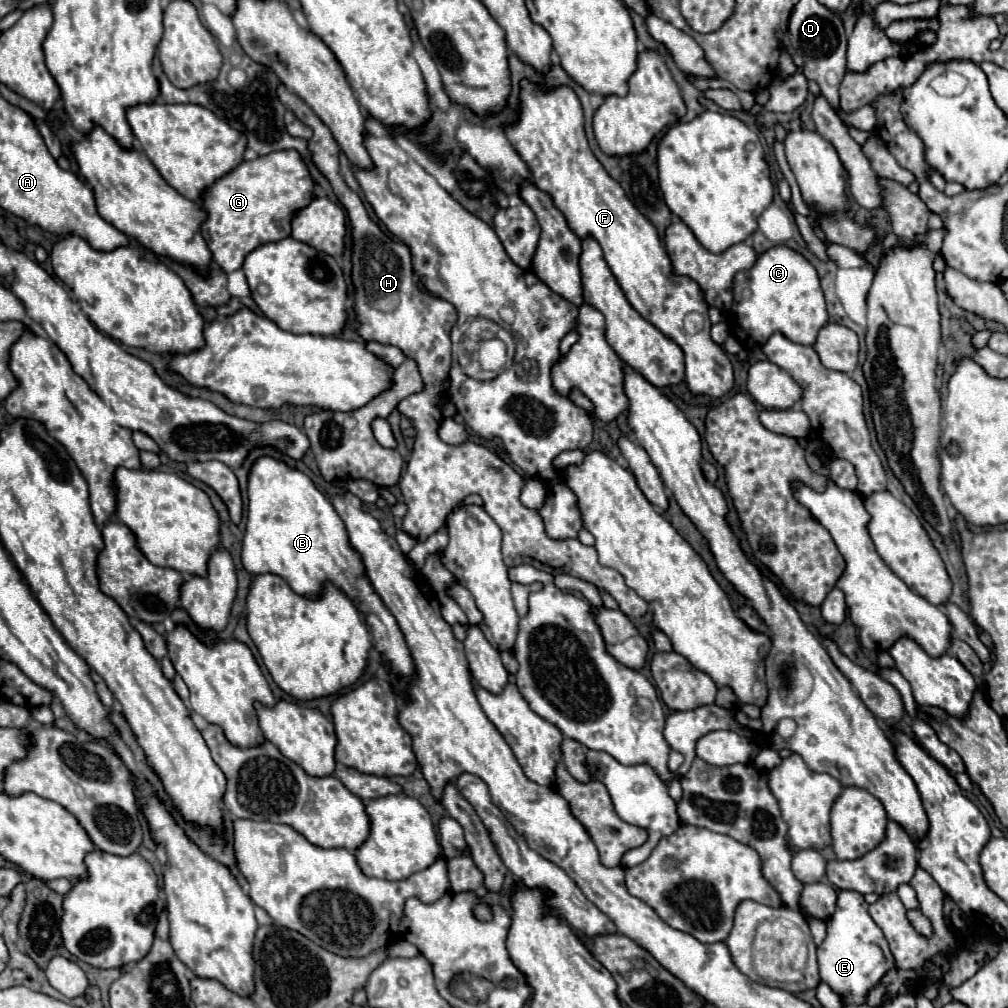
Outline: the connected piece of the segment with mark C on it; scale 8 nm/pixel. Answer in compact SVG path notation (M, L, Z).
M772 246L764 254L758 256L756 264L750 270L738 272L734 276L734 286L732 286L734 302L728 314L728 326L732 336L744 346L744 348L758 348L762 346L770 334L780 332L788 340L812 346L816 340L818 330L828 322L826 314L826 302L822 296L822 288L818 288L818 272L814 272L814 266L796 250L788 246Z

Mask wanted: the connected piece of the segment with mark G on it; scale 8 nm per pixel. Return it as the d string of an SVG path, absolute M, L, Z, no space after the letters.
M296 150L270 152L266 156L244 160L226 176L210 184L200 200L206 220L200 232L216 262L224 272L242 268L248 252L264 242L276 242L290 236L290 220L296 210L312 198L312 178Z

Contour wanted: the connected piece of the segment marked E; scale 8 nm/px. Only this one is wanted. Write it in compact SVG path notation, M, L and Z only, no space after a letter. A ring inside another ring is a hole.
M838 892L836 912L826 926L826 940L818 948L820 978L842 996L844 1004L864 1004L868 990L894 966L888 942L868 914L868 902L860 892Z

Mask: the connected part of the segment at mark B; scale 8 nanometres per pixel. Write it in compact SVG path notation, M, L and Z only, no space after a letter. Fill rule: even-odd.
M262 456L258 458L248 474L248 522L246 522L246 534L242 542L242 562L244 568L254 576L254 574L278 574L288 584L296 594L314 598L320 594L322 584L328 580L336 584L344 594L348 594L352 600L358 598L358 610L366 616L366 622L372 630L374 636L374 646L380 652L382 660L388 660L392 666L392 674L412 674L414 664L408 652L408 646L402 638L402 632L394 620L394 616L384 608L382 600L378 594L372 590L364 576L364 566L360 562L360 556L350 548L348 544L348 534L344 528L344 522L336 514L334 506L330 500L314 486L314 482L300 470L290 468L284 460L276 460L272 456Z

